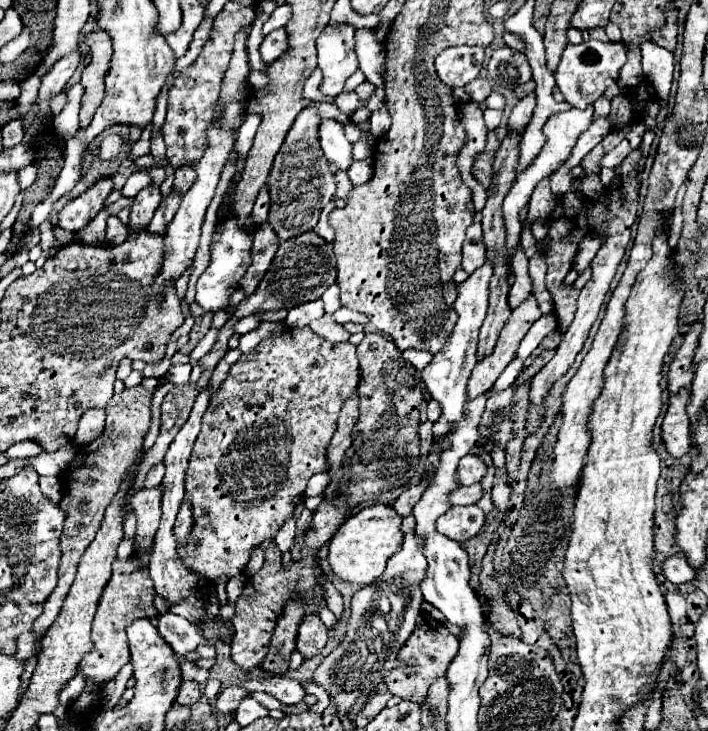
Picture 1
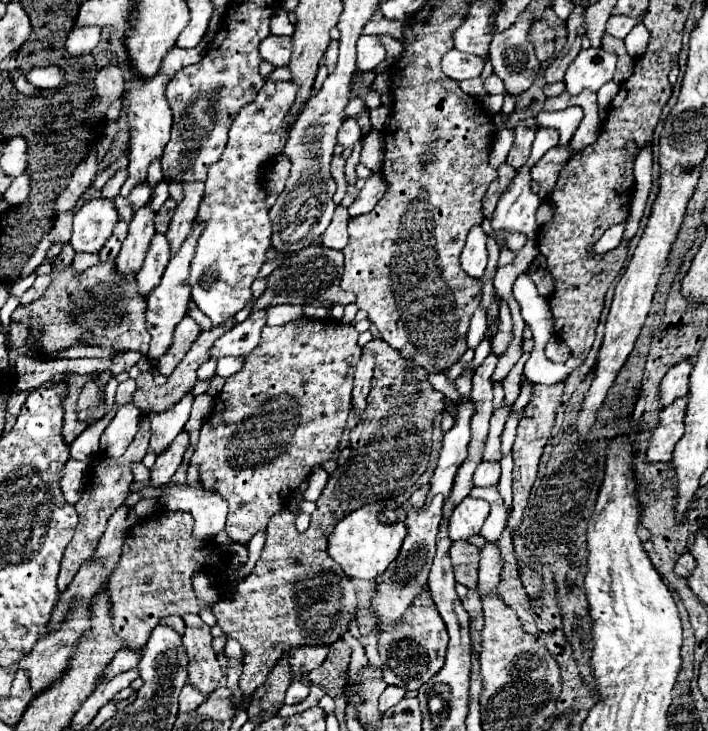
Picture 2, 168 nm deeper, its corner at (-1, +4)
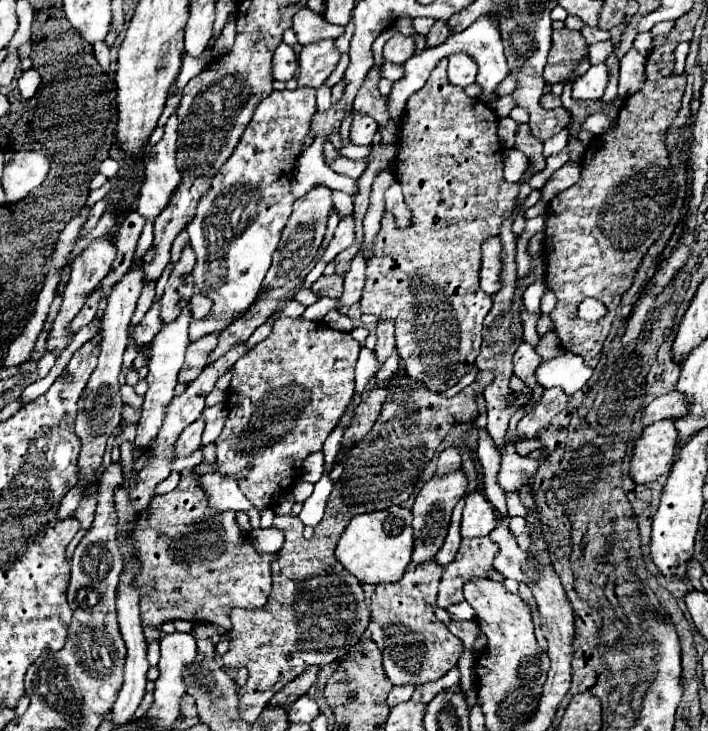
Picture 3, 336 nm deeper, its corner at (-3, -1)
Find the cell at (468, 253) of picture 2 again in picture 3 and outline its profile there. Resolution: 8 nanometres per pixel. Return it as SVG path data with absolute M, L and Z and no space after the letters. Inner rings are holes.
M496 237L492 241L484 243L480 287L488 295L496 295L500 291L500 273L502 273L502 265L504 265L502 249L504 249L504 245Z

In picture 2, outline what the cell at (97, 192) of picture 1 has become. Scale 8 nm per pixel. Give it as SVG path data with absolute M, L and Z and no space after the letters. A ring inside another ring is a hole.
M92 198L74 214L70 244L78 252L98 252L110 238L118 222L116 206L110 198Z

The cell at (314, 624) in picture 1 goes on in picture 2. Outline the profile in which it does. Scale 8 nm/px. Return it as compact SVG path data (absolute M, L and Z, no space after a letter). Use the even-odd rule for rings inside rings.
M298 646L290 654L292 674L308 674L310 670L318 668L328 654L326 646Z

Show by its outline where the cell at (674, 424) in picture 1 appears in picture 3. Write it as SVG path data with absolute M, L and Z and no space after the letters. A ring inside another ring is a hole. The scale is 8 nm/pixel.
M658 421L642 431L632 451L630 477L634 483L658 481L670 471L676 455L676 427L674 421Z

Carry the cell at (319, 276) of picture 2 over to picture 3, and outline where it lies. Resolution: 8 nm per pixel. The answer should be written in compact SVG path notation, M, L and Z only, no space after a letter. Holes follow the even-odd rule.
M334 273L332 277L320 277L316 283L314 283L314 293L318 297L332 297L332 299L340 299L342 297L342 291L344 291L344 277Z

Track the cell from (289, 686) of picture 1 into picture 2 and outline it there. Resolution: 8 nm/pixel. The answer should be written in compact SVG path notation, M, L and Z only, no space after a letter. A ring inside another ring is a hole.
M294 680L292 684L290 684L290 688L286 690L286 704L296 704L296 702L302 702L306 696L308 696L308 686L304 686L302 682L298 682L298 680Z

